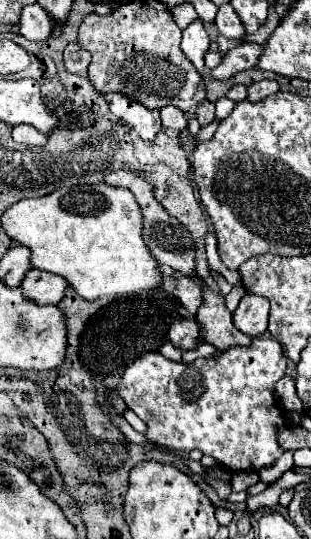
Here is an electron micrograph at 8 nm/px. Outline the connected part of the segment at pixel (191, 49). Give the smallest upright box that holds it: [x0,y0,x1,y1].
[181,19,209,75]

